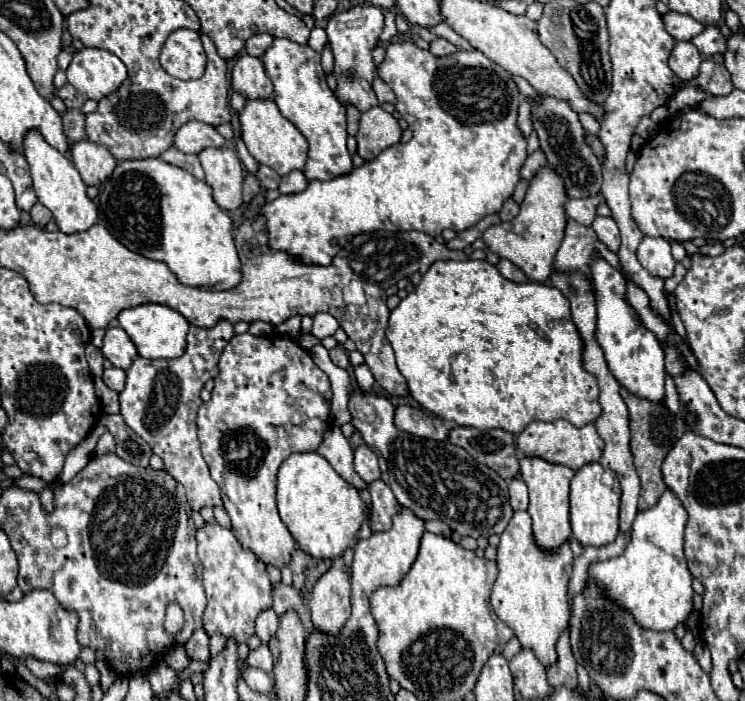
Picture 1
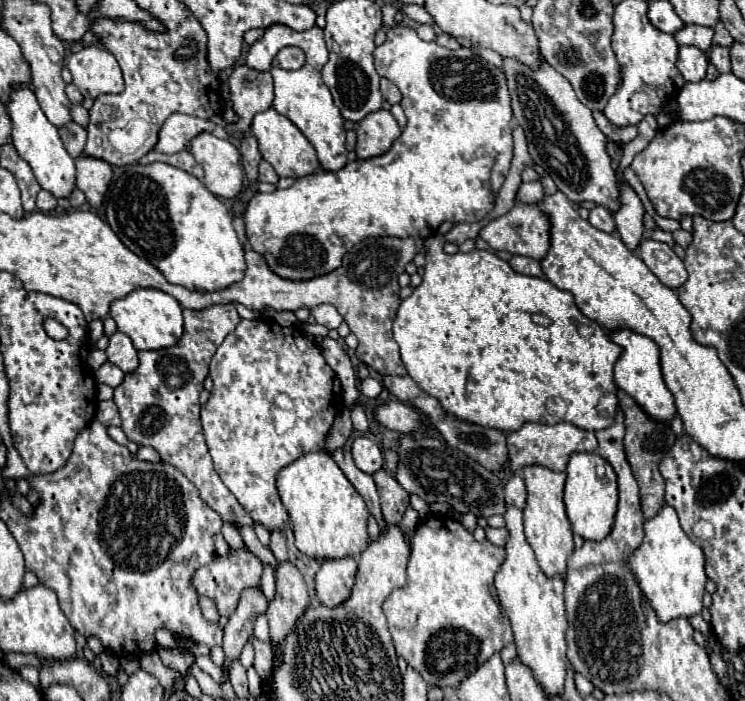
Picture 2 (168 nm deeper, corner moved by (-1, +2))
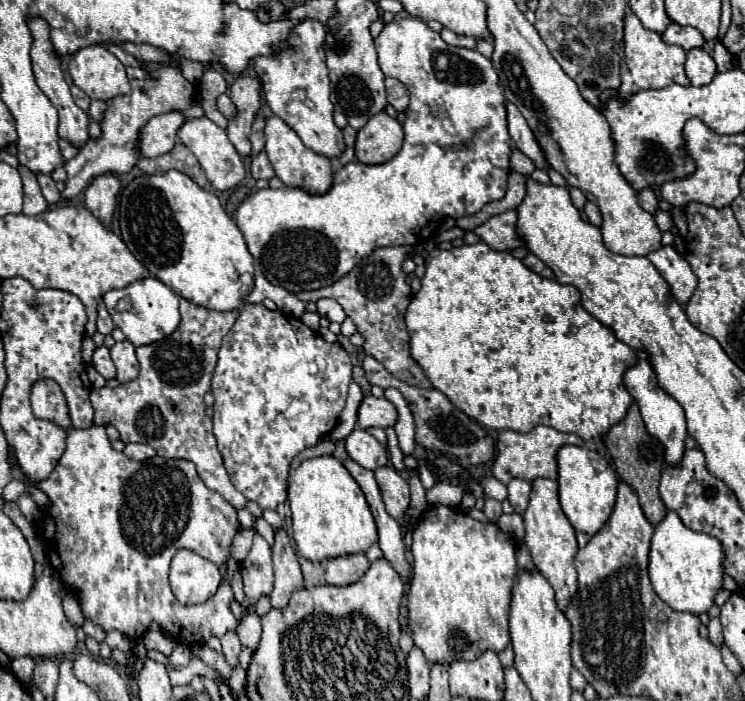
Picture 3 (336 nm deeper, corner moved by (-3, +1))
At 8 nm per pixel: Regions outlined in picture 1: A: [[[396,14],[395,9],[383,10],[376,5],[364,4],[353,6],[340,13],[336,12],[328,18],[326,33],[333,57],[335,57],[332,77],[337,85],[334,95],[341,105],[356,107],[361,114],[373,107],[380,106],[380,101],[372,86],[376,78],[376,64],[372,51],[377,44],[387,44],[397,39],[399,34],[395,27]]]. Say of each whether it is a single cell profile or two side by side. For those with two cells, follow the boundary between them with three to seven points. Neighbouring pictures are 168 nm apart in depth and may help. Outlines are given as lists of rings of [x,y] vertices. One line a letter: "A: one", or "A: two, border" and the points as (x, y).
A: two, border (384, 10), (383, 26), (379, 36), (381, 42)

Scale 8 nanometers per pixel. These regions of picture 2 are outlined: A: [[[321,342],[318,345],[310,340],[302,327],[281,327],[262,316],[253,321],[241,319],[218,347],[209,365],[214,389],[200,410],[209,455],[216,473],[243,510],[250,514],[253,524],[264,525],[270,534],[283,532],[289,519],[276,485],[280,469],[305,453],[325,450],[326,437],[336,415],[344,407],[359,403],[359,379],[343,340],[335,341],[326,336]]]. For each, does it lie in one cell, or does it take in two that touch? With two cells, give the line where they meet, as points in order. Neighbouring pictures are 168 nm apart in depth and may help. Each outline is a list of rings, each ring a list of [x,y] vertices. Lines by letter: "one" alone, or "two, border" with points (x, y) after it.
A: two, border (319, 345), (322, 357), (340, 383), (344, 406)

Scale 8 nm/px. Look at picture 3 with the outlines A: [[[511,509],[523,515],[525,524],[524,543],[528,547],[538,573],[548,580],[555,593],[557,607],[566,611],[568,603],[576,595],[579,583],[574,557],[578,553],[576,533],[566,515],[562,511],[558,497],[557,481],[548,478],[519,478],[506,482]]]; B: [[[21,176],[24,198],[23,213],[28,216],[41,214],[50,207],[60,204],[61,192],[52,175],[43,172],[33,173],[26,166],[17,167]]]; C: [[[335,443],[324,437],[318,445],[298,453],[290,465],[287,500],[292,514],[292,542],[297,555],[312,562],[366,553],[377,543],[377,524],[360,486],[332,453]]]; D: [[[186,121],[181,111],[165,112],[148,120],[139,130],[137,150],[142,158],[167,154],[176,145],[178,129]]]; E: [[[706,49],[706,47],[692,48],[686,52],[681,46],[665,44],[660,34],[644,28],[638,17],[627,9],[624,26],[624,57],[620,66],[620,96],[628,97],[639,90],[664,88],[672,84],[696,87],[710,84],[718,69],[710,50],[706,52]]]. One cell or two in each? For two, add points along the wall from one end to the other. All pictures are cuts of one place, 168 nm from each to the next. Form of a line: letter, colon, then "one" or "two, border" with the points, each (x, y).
A: two, border (531, 480), (531, 490), (524, 514)
B: two, border (35, 173), (36, 182), (43, 197), (52, 205)
C: two, border (331, 455), (324, 453), (304, 459), (290, 471)
D: one
E: two, border (687, 52), (684, 70), (691, 84)

